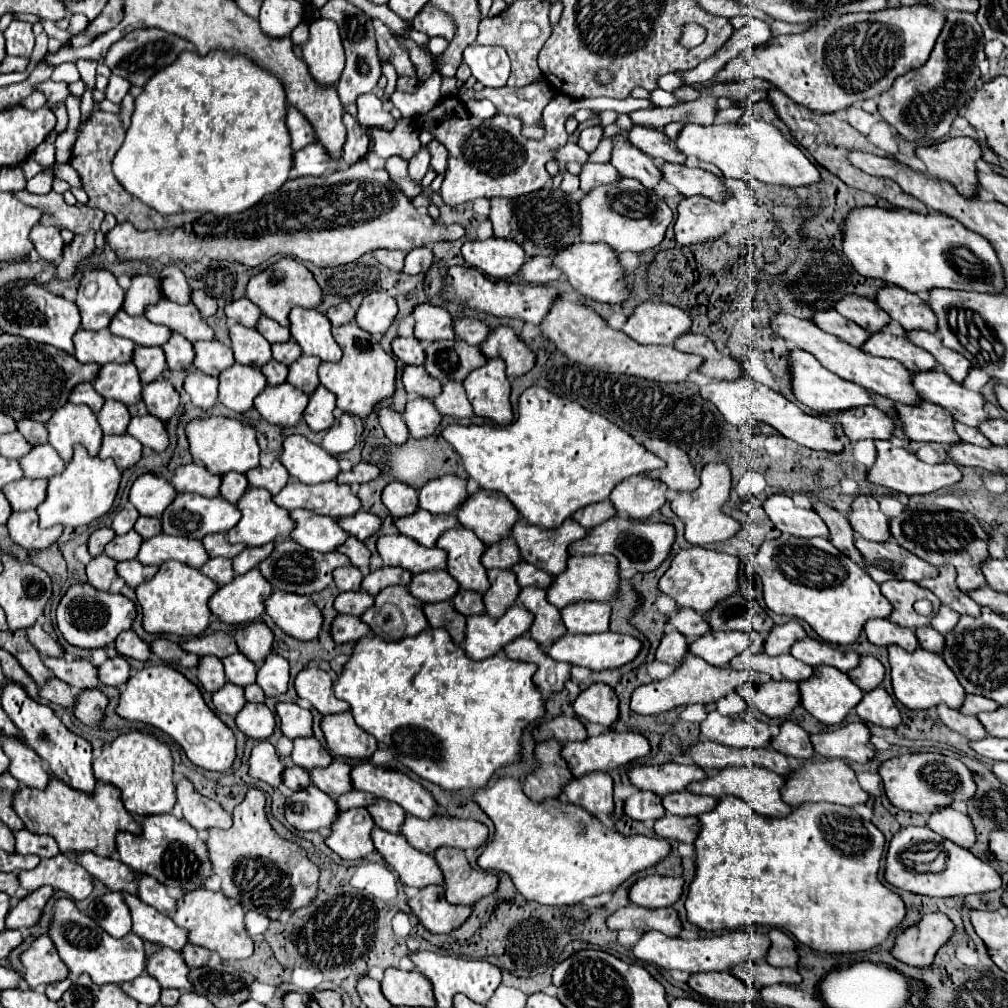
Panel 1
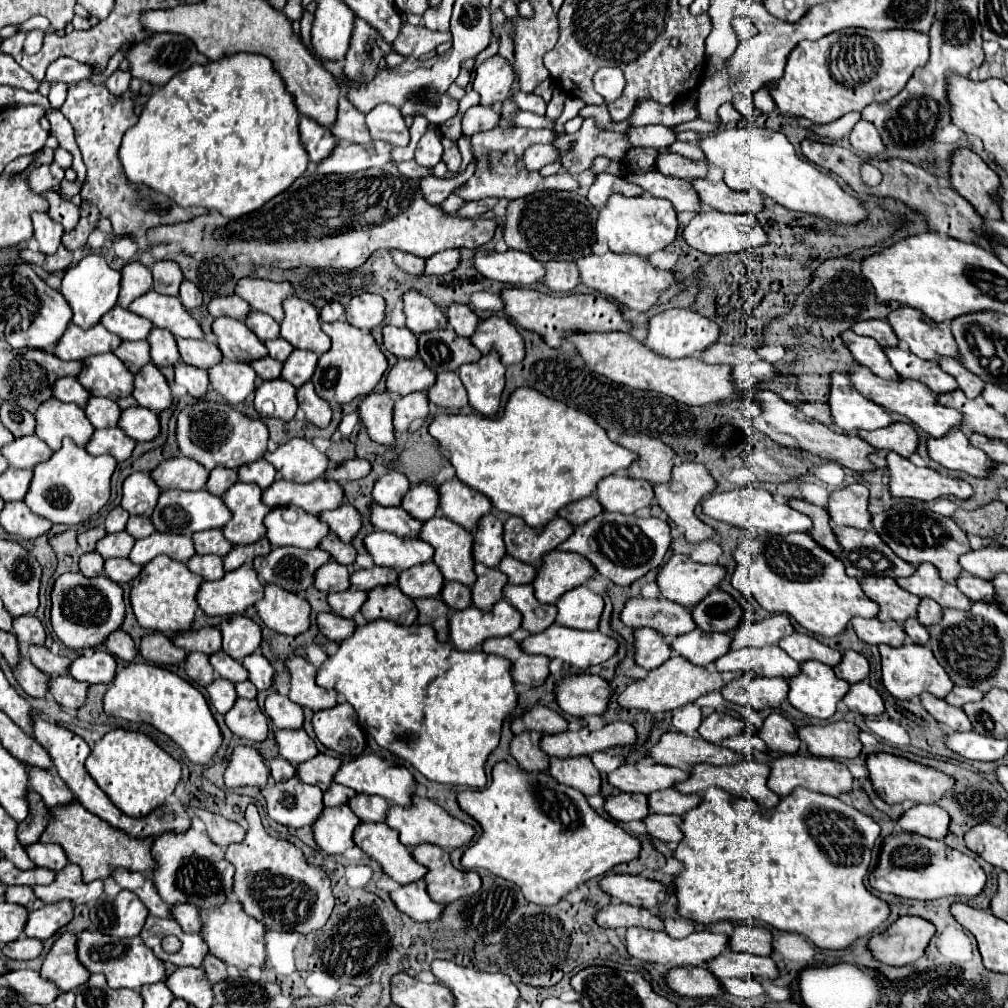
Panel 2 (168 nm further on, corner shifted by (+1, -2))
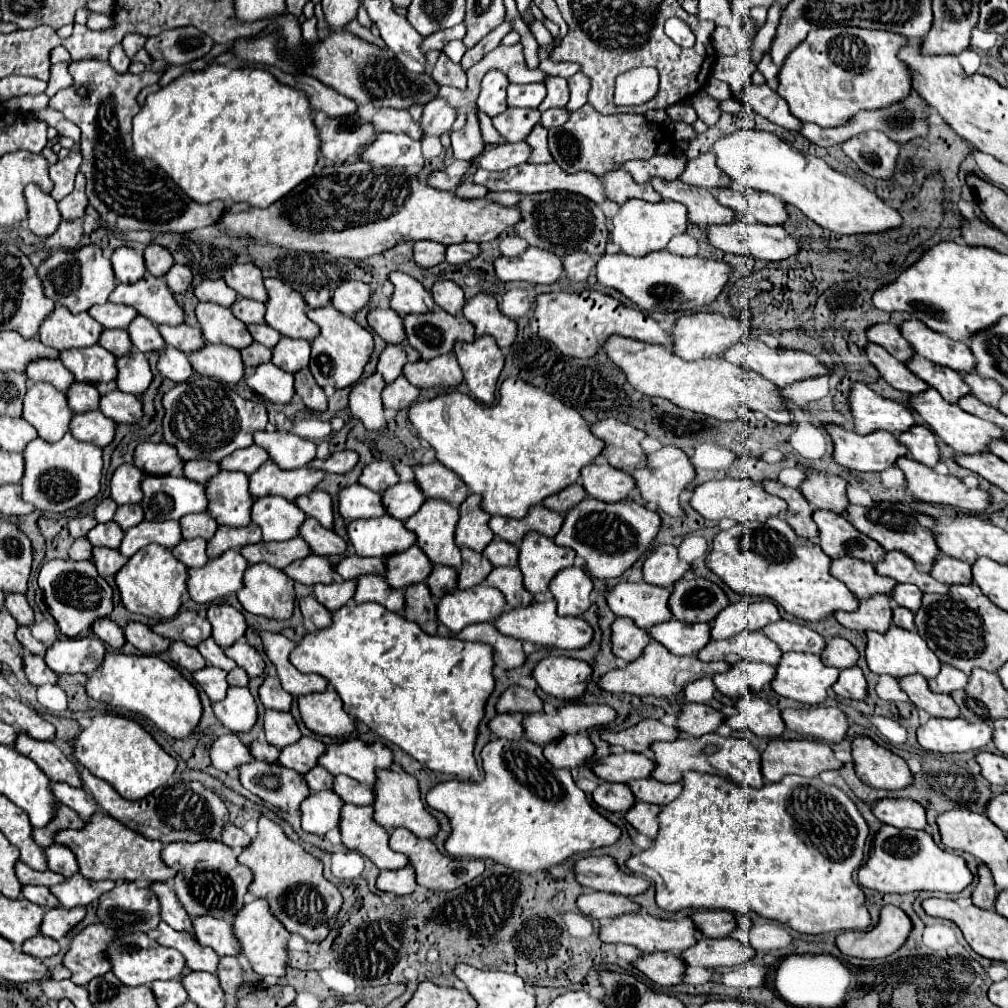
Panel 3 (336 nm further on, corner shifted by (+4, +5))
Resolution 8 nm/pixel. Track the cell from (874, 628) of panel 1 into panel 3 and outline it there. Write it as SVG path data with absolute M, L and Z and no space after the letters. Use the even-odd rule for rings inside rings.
M875 594L867 600L859 600L855 612L835 612L835 620L849 630L875 630L885 632L891 626L891 602L887 594Z

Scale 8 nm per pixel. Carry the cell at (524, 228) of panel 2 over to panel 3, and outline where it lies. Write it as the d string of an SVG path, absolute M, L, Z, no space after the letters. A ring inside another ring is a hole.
M543 192L543 194L525 194L519 202L523 220L515 226L517 236L527 240L531 246L549 250L557 256L567 256L571 252L587 252L591 256L603 256L609 242L609 228L603 210L571 192Z

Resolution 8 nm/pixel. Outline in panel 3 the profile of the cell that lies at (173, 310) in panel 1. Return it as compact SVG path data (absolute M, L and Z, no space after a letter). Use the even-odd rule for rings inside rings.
M143 276L143 280L135 284L117 284L109 302L127 304L155 324L175 326L183 322L183 310L175 302L173 292L167 288L163 278Z

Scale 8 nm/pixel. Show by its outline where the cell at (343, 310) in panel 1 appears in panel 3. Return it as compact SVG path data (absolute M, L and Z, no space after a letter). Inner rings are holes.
M311 290L311 292L305 292L303 298L309 308L321 308L331 304L331 294L327 290Z

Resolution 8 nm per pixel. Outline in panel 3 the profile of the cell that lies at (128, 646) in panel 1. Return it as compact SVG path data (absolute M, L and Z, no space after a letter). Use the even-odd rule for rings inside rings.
M99 618L99 620L95 620L93 626L91 626L91 630L93 630L93 634L95 634L99 640L107 642L107 644L113 646L113 648L121 648L121 646L125 644L125 634L123 634L123 630L121 630L113 620L109 620L109 618Z

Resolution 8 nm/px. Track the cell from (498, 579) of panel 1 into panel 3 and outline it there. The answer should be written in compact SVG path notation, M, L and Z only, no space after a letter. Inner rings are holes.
M465 546L461 548L461 554L463 554L463 564L457 574L457 586L465 590L465 588L473 588L481 584L487 578L487 574L493 570L493 566L483 554L469 550Z

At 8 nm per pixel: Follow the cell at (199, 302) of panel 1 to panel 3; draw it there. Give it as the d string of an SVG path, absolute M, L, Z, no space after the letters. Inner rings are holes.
M173 264L165 274L165 282L171 288L171 292L185 292L191 286L191 278L191 270L183 264Z

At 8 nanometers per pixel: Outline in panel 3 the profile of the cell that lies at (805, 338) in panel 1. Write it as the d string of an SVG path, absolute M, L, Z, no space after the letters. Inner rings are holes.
M929 388L923 394L911 396L911 408L925 420L925 424L945 442L949 444L957 454L979 454L979 452L989 452L989 444L993 440L1005 440L1003 430L987 420L981 420L973 414L963 412L957 404L947 404L947 400L943 400L943 396L935 390Z

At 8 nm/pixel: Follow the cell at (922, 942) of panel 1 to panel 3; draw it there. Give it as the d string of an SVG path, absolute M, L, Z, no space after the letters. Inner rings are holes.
M883 906L879 924L861 932L841 932L837 948L855 958L885 958L897 952L911 932L911 920L895 906Z

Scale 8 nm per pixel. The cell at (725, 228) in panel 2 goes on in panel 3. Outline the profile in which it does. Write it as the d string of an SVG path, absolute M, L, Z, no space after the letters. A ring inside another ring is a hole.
M733 220L731 224L723 224L723 226L707 226L705 228L709 232L709 242L729 254L747 254L747 256L755 256L761 260L769 260L769 262L781 262L787 260L795 254L799 254L801 244L799 240L795 240L791 234L785 232L783 226L763 226L763 224L747 224L743 220Z

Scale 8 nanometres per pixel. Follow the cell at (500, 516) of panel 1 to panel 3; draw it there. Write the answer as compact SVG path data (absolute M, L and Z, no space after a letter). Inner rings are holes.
M439 462L417 464L413 466L413 474L415 484L419 484L419 490L423 490L427 498L441 498L453 506L459 506L469 494L463 480Z

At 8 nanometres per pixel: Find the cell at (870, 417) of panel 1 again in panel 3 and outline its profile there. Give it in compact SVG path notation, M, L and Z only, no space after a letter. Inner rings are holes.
M913 426L911 430L899 434L899 440L909 448L909 456L925 466L935 466L941 460L937 436L925 426Z

